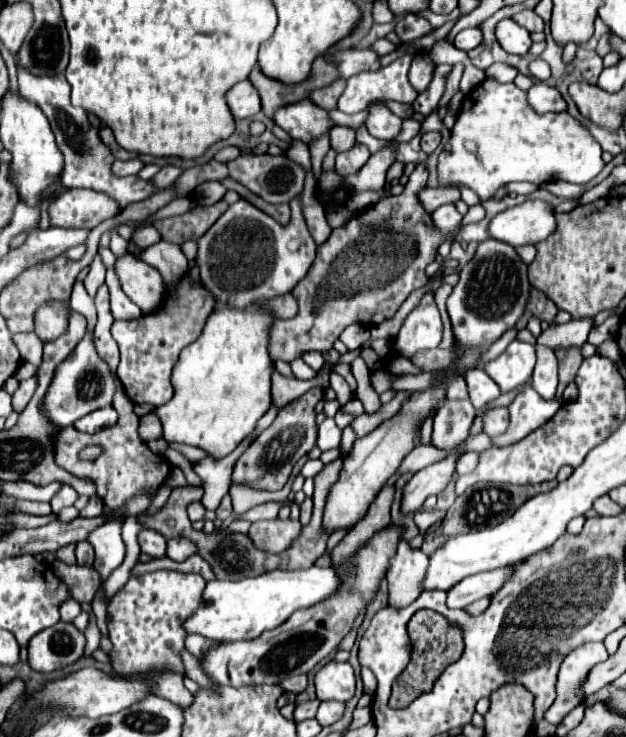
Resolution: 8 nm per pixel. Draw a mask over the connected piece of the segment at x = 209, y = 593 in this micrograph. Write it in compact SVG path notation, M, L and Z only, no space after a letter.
M312 565L308 569L282 571L274 569L258 577L242 581L208 581L202 603L196 613L184 621L188 633L200 633L218 641L242 641L256 639L260 633L282 625L294 611L314 607L316 603L336 595L342 587L342 579L334 567Z

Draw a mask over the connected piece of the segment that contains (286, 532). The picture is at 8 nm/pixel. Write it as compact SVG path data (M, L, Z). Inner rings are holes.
M272 519L272 521L252 523L248 537L252 539L254 547L260 551L282 553L300 537L300 531L302 531L302 525L298 521Z

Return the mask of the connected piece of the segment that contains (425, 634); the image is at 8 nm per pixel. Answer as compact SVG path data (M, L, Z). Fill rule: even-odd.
M420 609L412 615L408 623L408 635L412 641L412 659L408 667L400 673L400 677L394 681L392 687L392 697L390 697L390 707L394 709L404 709L408 707L416 697L422 693L428 693L436 679L442 675L442 671L460 659L464 651L464 641L462 641L462 629L458 625L452 625L444 615L430 611L430 609Z

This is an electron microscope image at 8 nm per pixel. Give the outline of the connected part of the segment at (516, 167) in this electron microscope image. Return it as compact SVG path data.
M492 79L482 81L474 87L462 101L456 123L450 131L450 139L438 155L438 183L446 189L456 189L460 185L472 189L482 201L488 201L496 191L510 181L528 181L534 185L544 185L554 179L568 183L588 183L602 173L606 167L602 159L600 145L592 135L568 113L544 113L538 115L528 103L526 93L514 83L496 83Z

